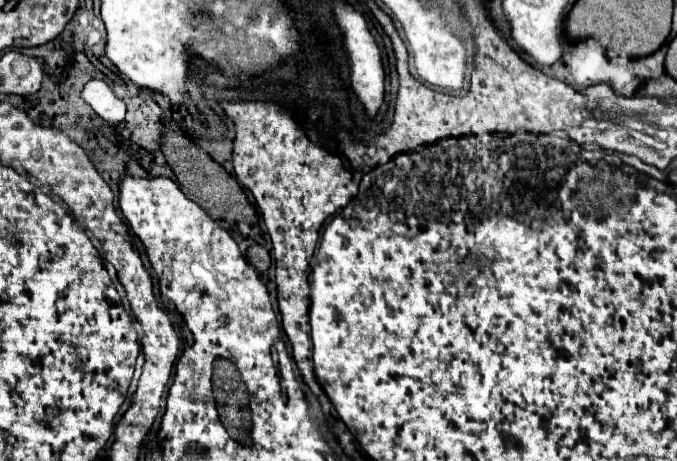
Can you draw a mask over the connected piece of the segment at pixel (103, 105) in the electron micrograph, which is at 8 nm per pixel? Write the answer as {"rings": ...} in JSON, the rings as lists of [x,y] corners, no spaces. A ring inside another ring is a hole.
{"rings":[[[103,79],[87,81],[81,99],[107,122],[119,123],[125,117],[125,103],[113,95],[111,87]]]}

